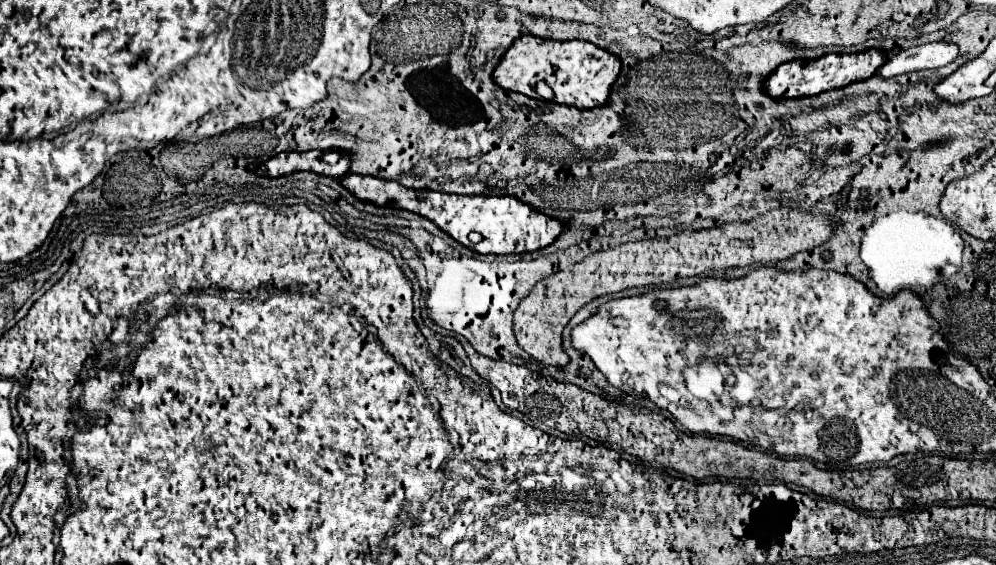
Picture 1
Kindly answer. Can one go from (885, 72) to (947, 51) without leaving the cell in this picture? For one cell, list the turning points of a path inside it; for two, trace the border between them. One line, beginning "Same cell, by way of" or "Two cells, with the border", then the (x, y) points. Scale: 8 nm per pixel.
Same cell, by way of (916, 62)

